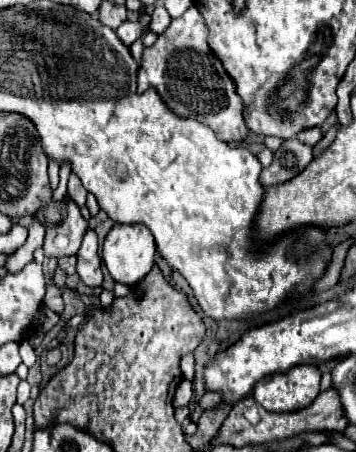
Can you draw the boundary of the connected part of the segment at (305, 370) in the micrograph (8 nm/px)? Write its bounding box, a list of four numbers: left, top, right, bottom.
[254,365,320,413]

